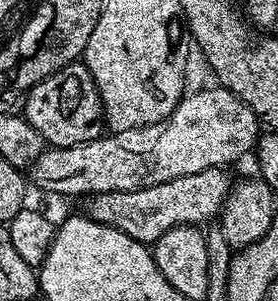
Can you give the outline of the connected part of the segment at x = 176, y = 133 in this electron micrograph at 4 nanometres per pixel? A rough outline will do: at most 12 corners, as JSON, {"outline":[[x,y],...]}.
{"outline":[[229,89],[165,121],[27,170],[45,193],[139,191],[252,154],[259,119]]}

